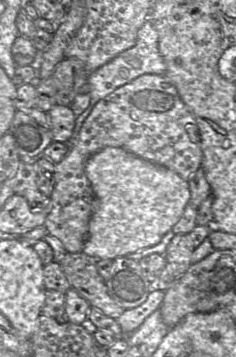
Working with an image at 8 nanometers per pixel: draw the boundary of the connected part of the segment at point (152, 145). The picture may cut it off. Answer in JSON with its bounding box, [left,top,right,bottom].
[44,74,203,253]

